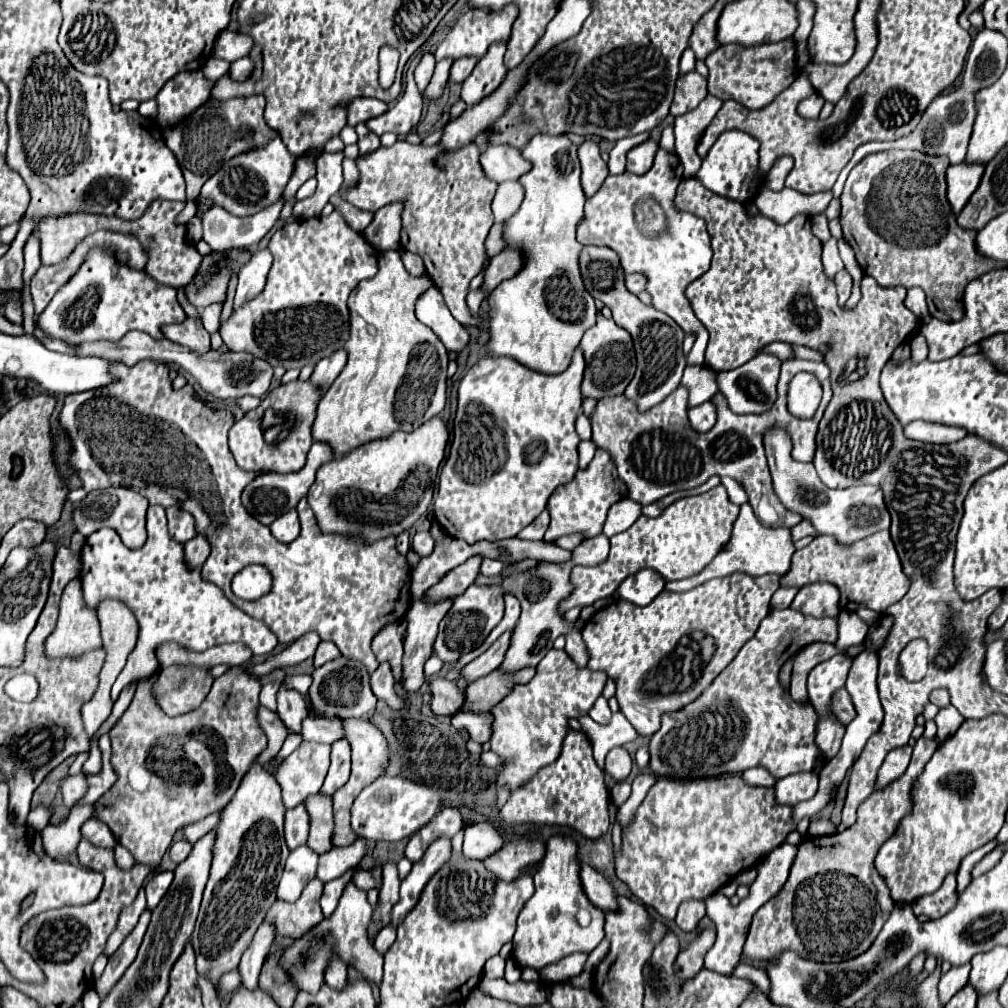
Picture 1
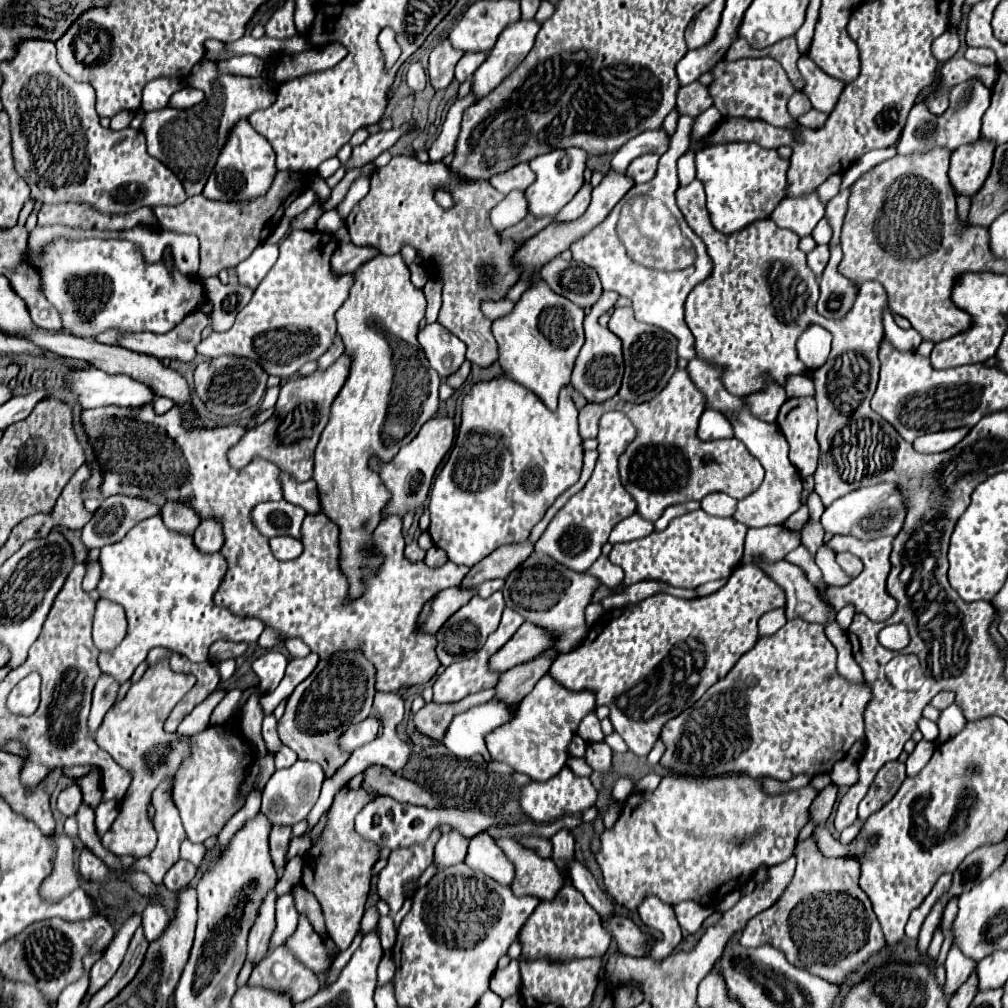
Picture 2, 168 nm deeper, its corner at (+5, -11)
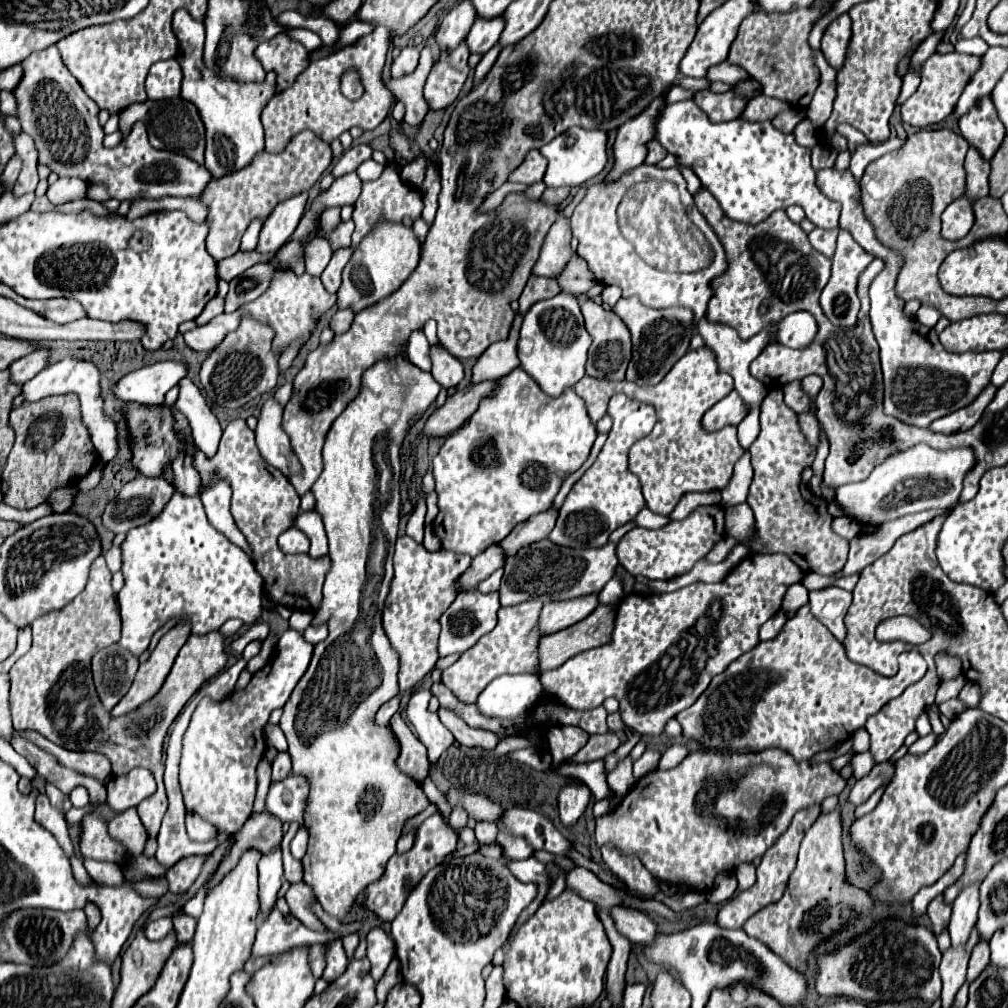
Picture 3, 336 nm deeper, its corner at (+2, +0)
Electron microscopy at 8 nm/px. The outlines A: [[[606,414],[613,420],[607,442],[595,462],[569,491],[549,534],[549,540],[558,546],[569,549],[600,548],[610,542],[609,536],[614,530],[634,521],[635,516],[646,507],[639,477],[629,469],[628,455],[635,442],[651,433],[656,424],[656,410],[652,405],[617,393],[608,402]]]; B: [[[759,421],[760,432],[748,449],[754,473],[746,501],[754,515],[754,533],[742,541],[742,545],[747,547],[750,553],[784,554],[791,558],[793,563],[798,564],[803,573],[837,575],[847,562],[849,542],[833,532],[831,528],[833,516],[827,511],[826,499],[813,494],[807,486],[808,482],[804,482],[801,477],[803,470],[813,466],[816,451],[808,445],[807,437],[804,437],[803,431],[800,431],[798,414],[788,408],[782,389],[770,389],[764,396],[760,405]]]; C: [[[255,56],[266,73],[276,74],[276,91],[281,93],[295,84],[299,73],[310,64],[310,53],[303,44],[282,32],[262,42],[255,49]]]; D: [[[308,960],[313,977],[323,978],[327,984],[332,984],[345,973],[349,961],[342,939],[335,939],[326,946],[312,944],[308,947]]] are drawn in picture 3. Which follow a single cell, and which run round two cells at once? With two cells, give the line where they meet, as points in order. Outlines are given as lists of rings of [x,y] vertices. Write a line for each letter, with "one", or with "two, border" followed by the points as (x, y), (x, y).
A: one
B: one
C: one
D: two, border (325, 946), (326, 965), (322, 977)

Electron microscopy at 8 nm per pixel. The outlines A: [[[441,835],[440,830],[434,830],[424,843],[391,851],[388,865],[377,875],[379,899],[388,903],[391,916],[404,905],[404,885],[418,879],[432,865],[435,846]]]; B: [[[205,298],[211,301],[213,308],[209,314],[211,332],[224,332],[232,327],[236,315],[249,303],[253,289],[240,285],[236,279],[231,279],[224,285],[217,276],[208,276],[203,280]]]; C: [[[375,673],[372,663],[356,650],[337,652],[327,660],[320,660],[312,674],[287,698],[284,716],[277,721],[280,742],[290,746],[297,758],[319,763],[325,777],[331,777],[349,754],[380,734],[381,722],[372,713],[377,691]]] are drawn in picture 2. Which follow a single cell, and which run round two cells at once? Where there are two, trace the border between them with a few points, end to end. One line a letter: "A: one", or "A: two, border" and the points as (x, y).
A: one
B: one
C: two, border (372, 713), (360, 722), (352, 724), (336, 740), (336, 743), (348, 754)

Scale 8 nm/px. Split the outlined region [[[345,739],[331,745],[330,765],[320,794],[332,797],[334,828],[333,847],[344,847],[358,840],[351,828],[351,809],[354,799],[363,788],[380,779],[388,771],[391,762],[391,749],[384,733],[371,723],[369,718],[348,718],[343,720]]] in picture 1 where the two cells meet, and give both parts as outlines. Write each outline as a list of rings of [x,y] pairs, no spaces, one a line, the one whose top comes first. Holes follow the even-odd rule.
[[[348,718],[343,720],[345,729],[345,739],[349,741],[352,750],[352,766],[350,778],[345,785],[336,790],[332,797],[332,810],[334,818],[334,828],[332,832],[333,847],[344,847],[353,844],[358,840],[356,832],[351,828],[351,809],[354,799],[363,788],[380,779],[388,771],[391,762],[391,749],[384,733],[371,723],[369,718]]]
[[[347,739],[331,745],[330,765],[320,794],[333,797],[337,789],[343,787],[350,778],[352,750]]]

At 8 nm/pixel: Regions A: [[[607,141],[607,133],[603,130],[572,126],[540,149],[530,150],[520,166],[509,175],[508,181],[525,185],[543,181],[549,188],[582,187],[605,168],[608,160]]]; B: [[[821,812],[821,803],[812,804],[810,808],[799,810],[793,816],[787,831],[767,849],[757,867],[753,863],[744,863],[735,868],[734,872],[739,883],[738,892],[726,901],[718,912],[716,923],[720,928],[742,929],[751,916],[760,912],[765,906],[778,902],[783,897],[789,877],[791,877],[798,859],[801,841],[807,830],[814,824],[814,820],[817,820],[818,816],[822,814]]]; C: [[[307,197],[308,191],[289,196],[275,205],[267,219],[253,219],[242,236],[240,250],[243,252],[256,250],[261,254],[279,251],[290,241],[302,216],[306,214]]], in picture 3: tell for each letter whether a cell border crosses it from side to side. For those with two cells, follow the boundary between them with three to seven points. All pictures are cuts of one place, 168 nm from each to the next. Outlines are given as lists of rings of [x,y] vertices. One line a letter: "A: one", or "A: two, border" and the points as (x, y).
A: two, border (540, 149), (540, 153), (547, 161), (543, 180)
B: two, border (756, 867), (755, 880), (745, 889), (738, 891)
C: two, border (265, 219), (260, 229), (256, 249)

